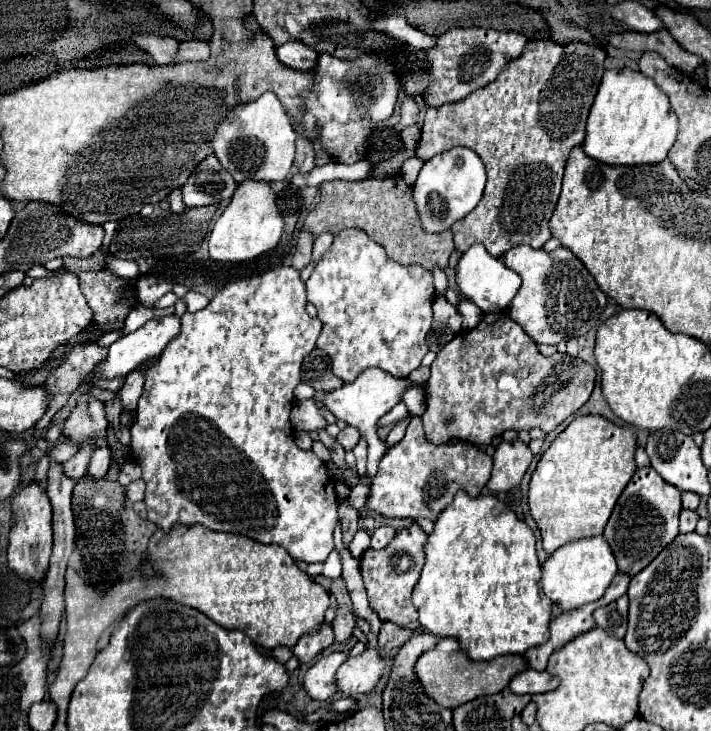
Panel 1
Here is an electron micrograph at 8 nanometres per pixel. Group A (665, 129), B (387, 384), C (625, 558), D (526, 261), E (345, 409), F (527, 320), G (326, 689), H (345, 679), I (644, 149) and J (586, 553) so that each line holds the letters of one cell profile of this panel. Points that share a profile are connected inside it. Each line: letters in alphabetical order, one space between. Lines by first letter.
A I
B E
C
D F
G
H
J

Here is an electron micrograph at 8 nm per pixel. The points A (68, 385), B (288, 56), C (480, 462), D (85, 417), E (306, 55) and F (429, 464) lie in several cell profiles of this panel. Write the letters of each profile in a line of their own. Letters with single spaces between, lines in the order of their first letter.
A
B E
C F
D

